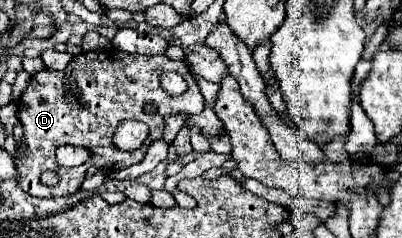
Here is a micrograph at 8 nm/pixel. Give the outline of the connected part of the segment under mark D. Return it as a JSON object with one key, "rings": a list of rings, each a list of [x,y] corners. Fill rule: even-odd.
{"rings":[[[89,51],[75,55],[63,71],[43,69],[31,77],[29,87],[23,91],[17,103],[17,117],[23,125],[23,139],[27,143],[27,153],[23,153],[23,161],[17,165],[19,169],[19,185],[27,193],[35,197],[65,197],[79,191],[85,173],[89,167],[119,171],[123,167],[131,167],[141,163],[147,147],[163,137],[165,117],[167,115],[197,115],[203,111],[203,95],[195,77],[189,73],[183,61],[171,61],[165,55],[155,57],[139,57],[127,55],[121,51]],[[165,71],[175,71],[187,81],[187,91],[181,97],[167,95],[159,85],[159,75]],[[155,103],[155,111],[147,113],[145,107]],[[125,119],[143,121],[149,127],[149,137],[135,151],[123,151],[113,145],[115,129]],[[61,145],[77,145],[85,147],[91,157],[73,169],[59,167],[55,161],[55,149]],[[43,171],[55,171],[59,175],[57,187],[47,187],[41,183]]]}

